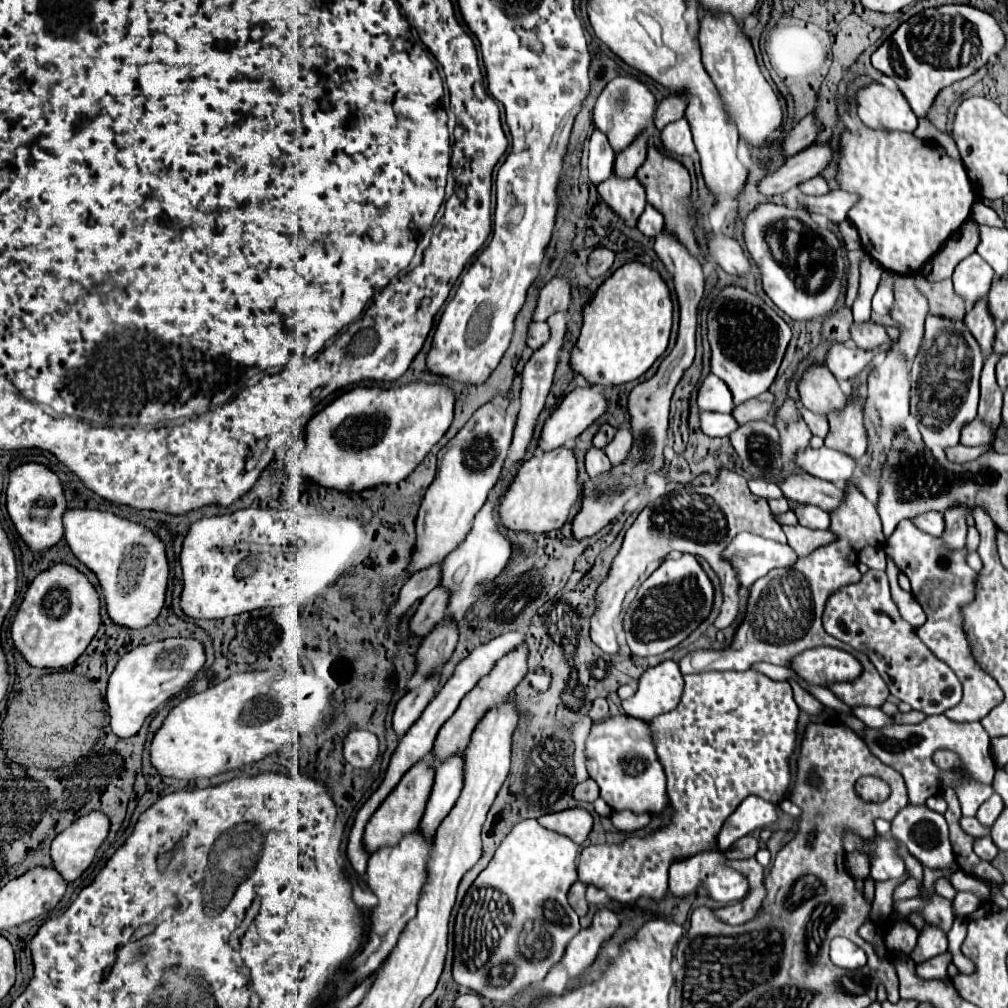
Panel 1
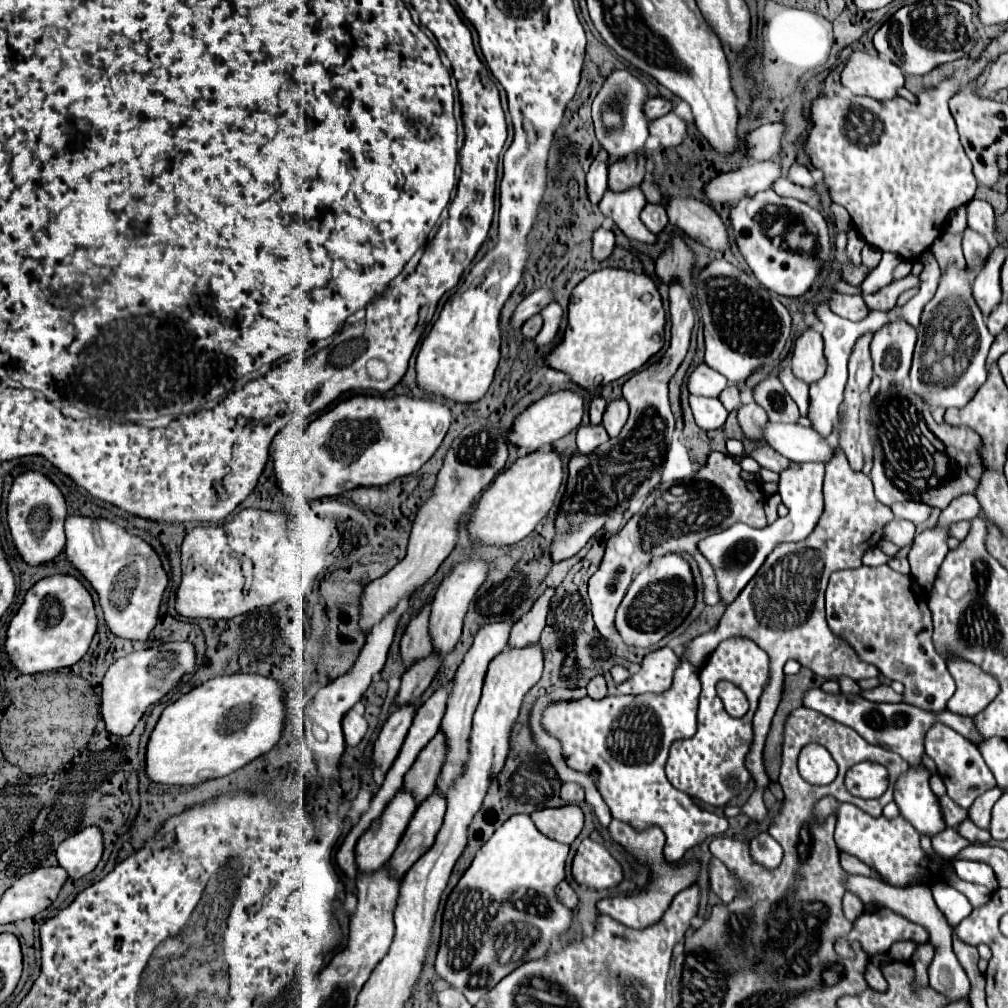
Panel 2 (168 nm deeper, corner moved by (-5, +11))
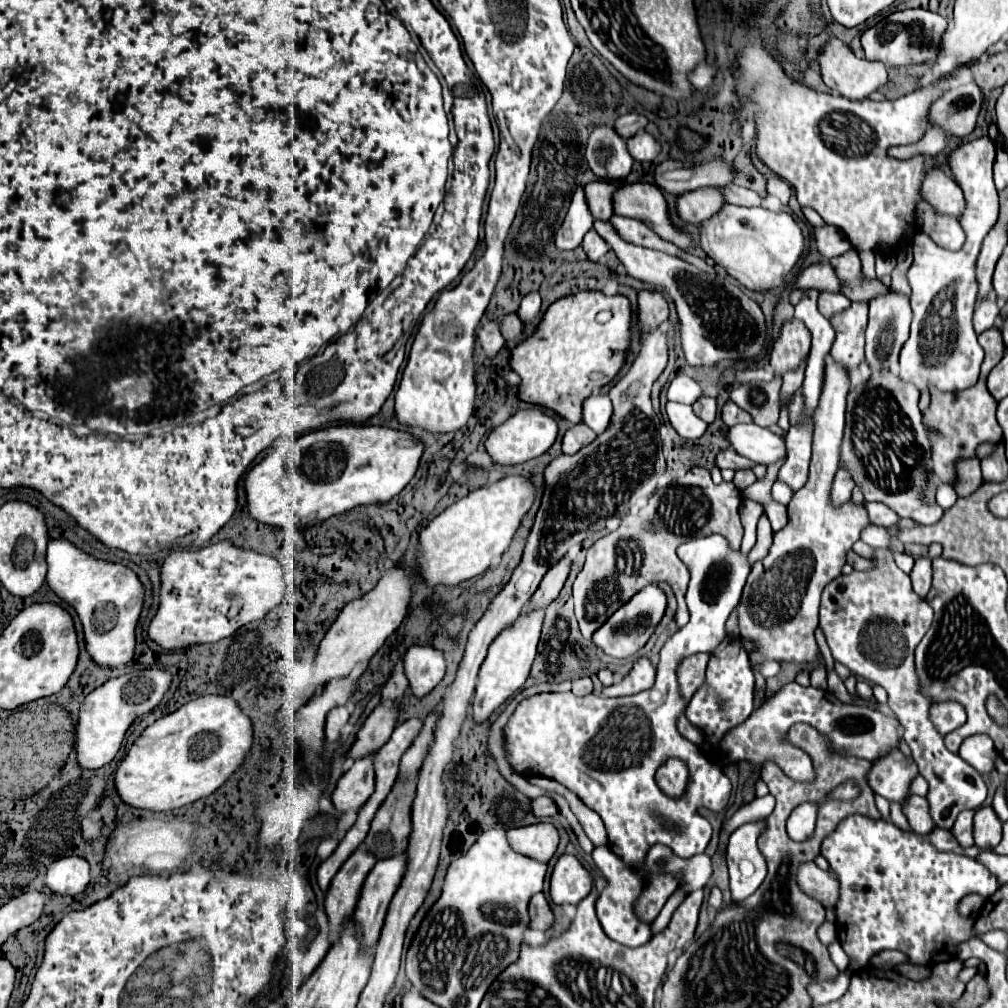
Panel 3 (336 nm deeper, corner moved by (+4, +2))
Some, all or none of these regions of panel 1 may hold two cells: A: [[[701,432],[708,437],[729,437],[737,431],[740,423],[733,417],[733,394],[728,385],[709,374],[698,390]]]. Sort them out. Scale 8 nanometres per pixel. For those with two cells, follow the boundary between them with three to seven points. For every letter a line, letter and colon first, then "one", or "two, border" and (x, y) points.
A: two, border (700, 412), (708, 410), (731, 414)

